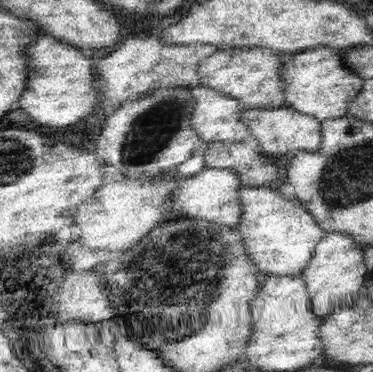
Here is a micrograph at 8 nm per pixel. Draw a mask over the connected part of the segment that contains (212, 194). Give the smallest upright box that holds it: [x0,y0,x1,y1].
[166,169,240,227]

